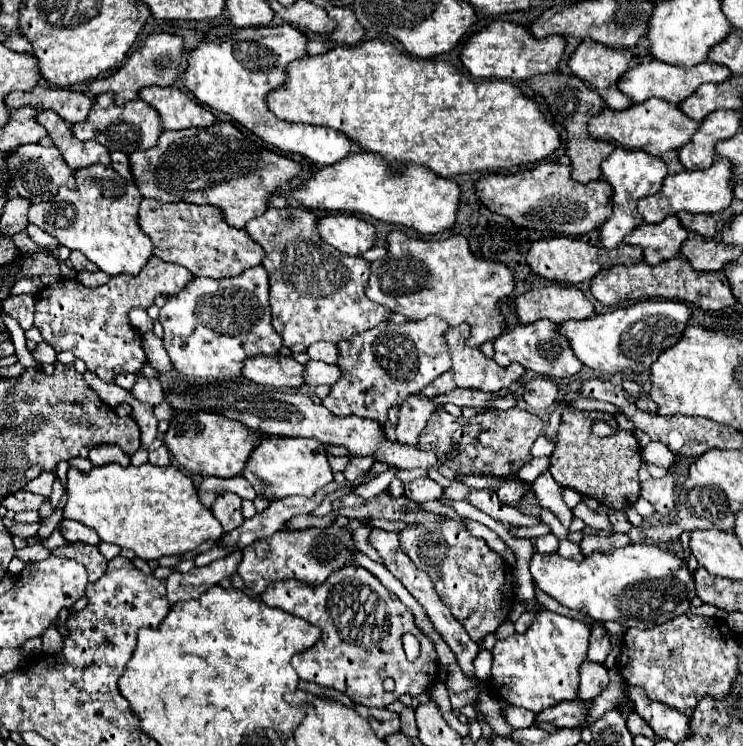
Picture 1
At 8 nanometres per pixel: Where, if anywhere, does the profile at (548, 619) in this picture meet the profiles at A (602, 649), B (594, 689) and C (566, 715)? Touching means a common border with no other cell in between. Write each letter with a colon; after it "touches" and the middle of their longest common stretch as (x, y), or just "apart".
A: touches (588, 642)
B: touches (579, 678)
C: touches (555, 705)

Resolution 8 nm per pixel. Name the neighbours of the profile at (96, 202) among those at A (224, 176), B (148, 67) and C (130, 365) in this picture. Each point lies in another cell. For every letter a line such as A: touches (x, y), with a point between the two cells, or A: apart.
A: touches (137, 188)
B: apart
C: touches (137, 274)

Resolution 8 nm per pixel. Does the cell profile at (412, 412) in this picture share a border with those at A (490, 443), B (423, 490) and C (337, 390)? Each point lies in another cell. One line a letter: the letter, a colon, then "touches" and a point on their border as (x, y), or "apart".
A: touches (425, 426)
B: apart
C: touches (408, 397)

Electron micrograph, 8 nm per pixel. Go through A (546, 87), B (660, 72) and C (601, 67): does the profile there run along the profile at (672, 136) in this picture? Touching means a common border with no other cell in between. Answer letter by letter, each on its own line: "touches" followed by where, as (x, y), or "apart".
A: touches (598, 138)
B: touches (656, 97)
C: touches (618, 109)

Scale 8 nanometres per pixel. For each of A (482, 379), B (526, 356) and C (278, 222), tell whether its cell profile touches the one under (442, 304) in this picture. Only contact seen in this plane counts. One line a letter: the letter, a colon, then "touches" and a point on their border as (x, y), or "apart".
A: touches (468, 335)
B: touches (498, 335)
C: touches (368, 297)

